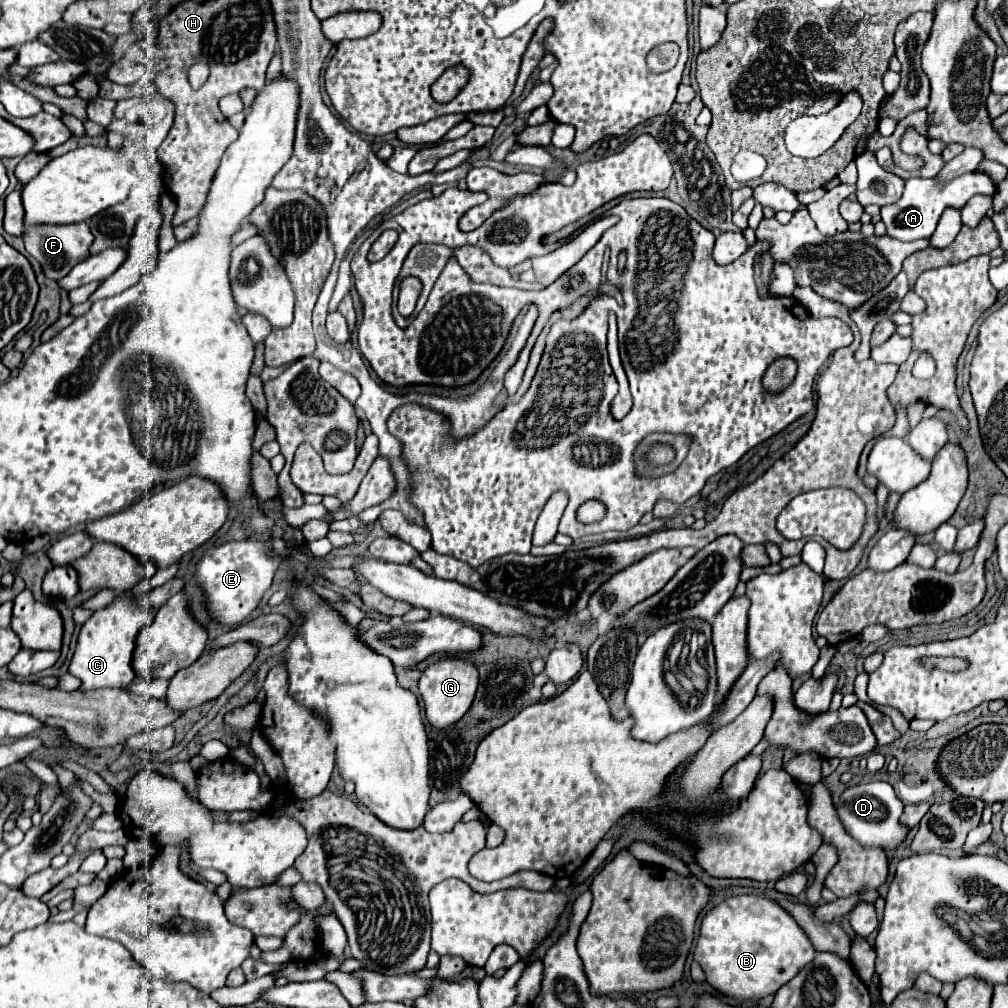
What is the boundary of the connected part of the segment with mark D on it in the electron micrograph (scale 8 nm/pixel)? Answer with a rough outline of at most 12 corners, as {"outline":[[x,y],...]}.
{"outline":[[885,781],[849,787],[837,815],[861,845],[907,837],[903,803]]}

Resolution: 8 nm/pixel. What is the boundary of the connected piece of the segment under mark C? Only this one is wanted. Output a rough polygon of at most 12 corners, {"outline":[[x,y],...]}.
{"outline":[[119,593],[81,627],[81,691],[133,681],[137,633],[155,611]]}

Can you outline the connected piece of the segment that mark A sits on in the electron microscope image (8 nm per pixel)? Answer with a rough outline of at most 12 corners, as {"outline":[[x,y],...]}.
{"outline":[[963,173],[943,185],[907,179],[881,207],[887,235],[929,239],[945,209],[975,195],[993,197],[987,173]]}

